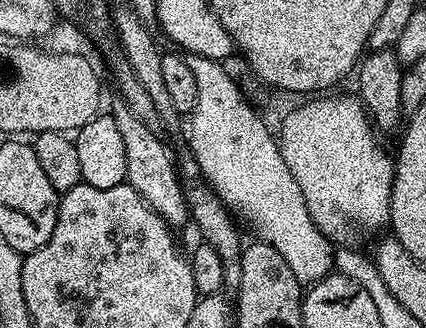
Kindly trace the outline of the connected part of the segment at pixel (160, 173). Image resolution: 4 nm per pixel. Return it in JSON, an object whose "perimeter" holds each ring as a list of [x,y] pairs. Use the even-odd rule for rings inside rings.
{"perimeter":[[[116,102],[109,108],[109,114],[117,122],[117,130],[121,138],[125,138],[125,170],[127,171],[126,183],[139,191],[151,208],[165,218],[165,222],[172,226],[188,223],[187,193],[181,183],[181,172],[177,167],[177,160],[171,157],[167,144],[155,133],[152,125],[146,124],[128,104]]]}

